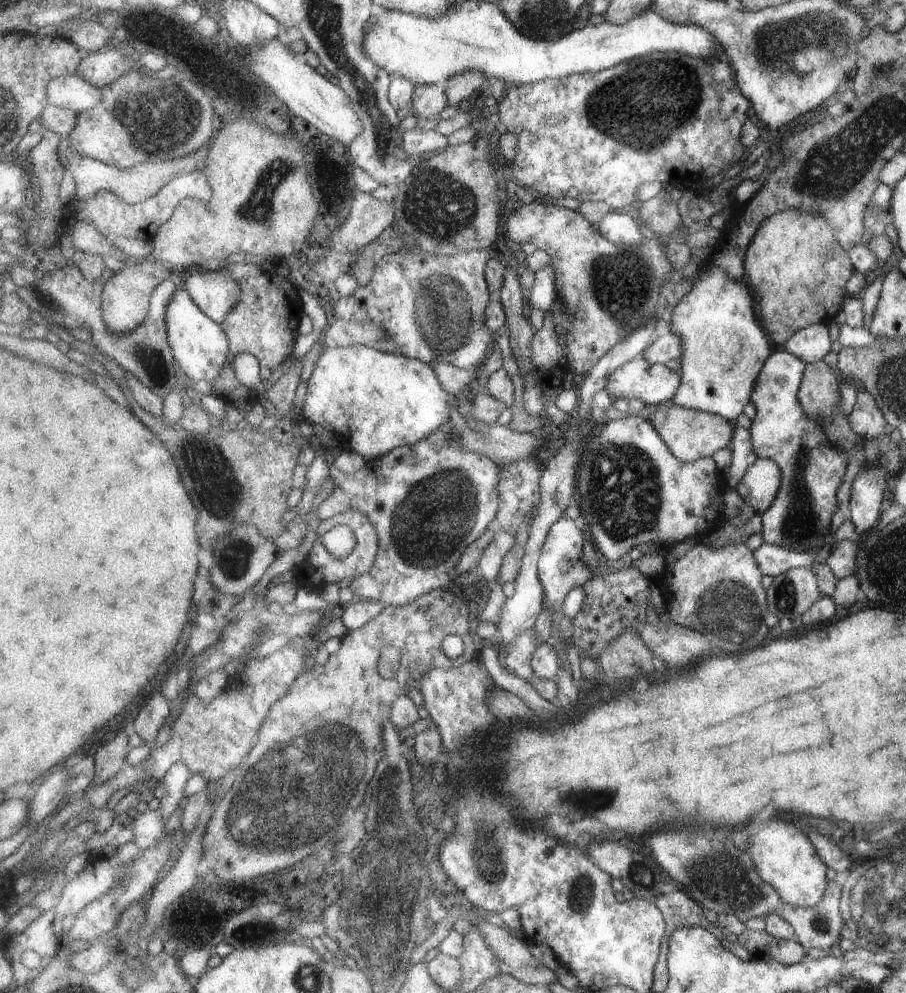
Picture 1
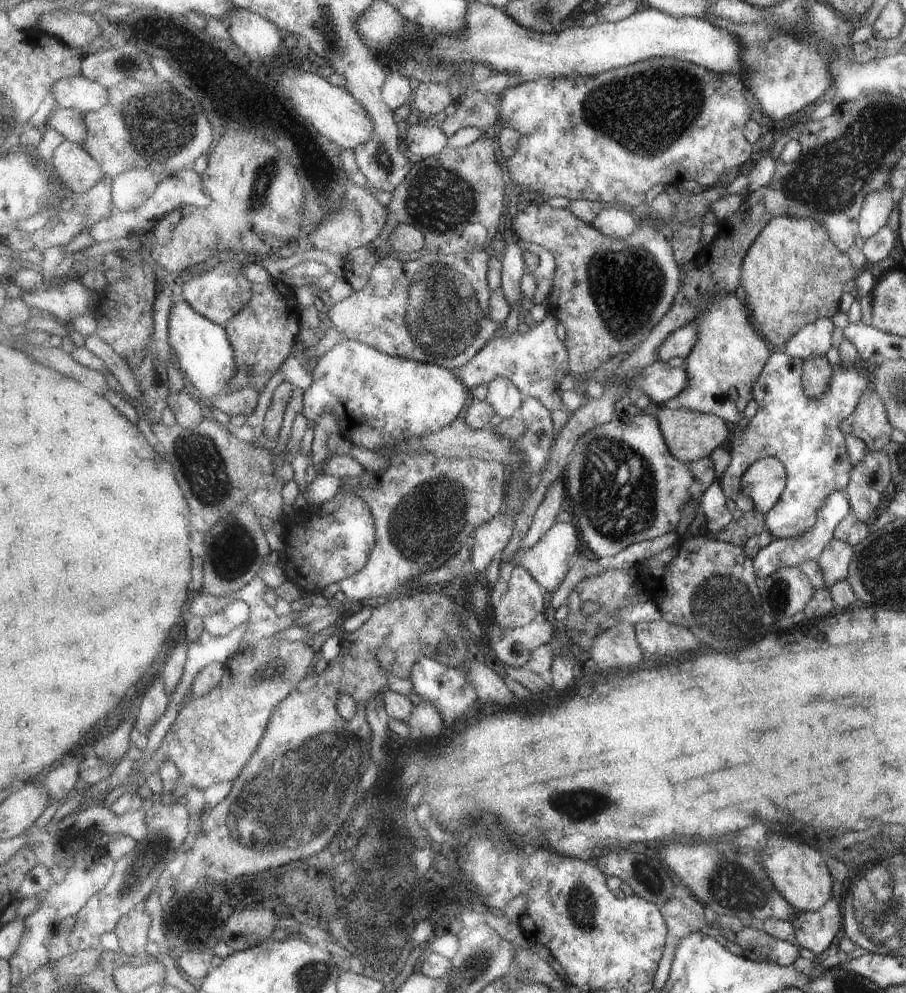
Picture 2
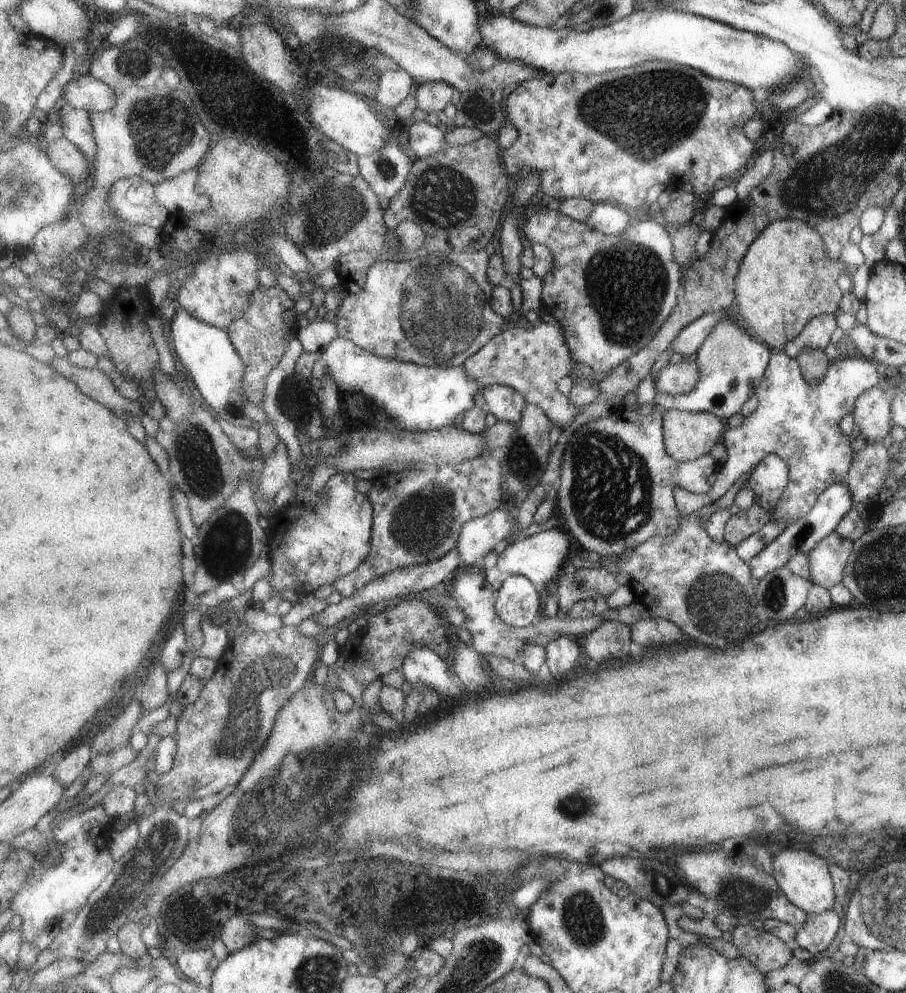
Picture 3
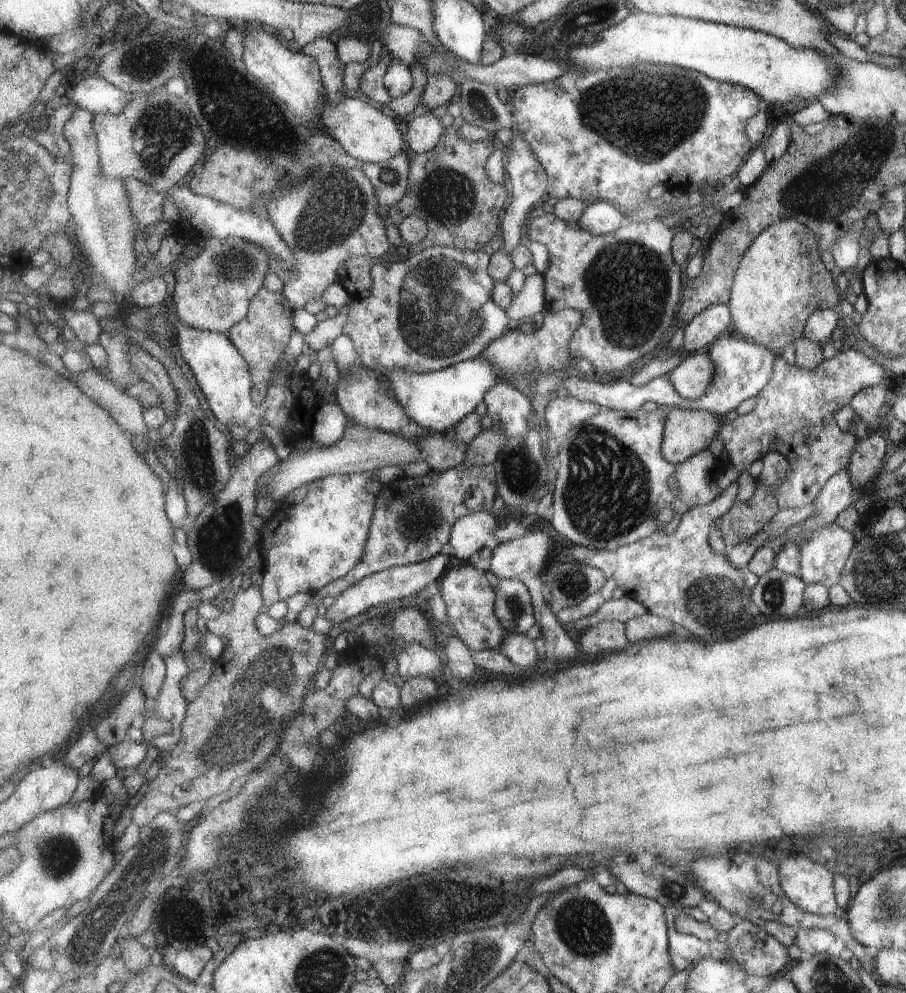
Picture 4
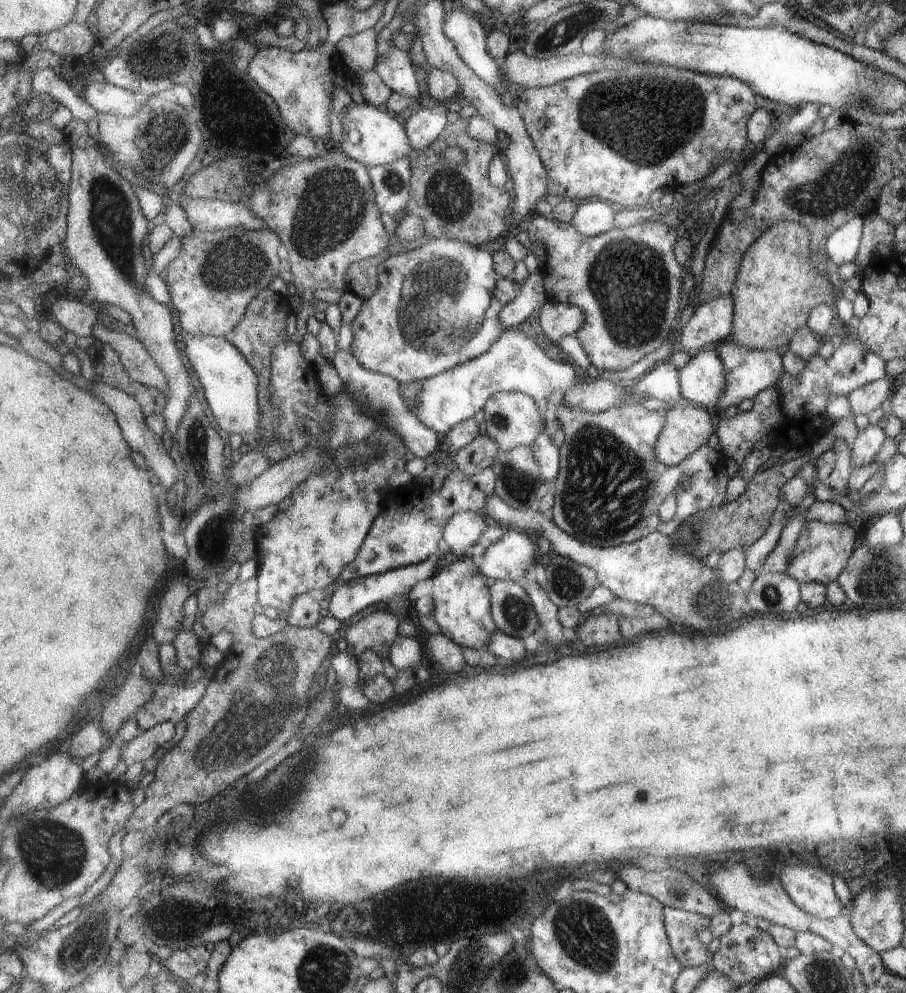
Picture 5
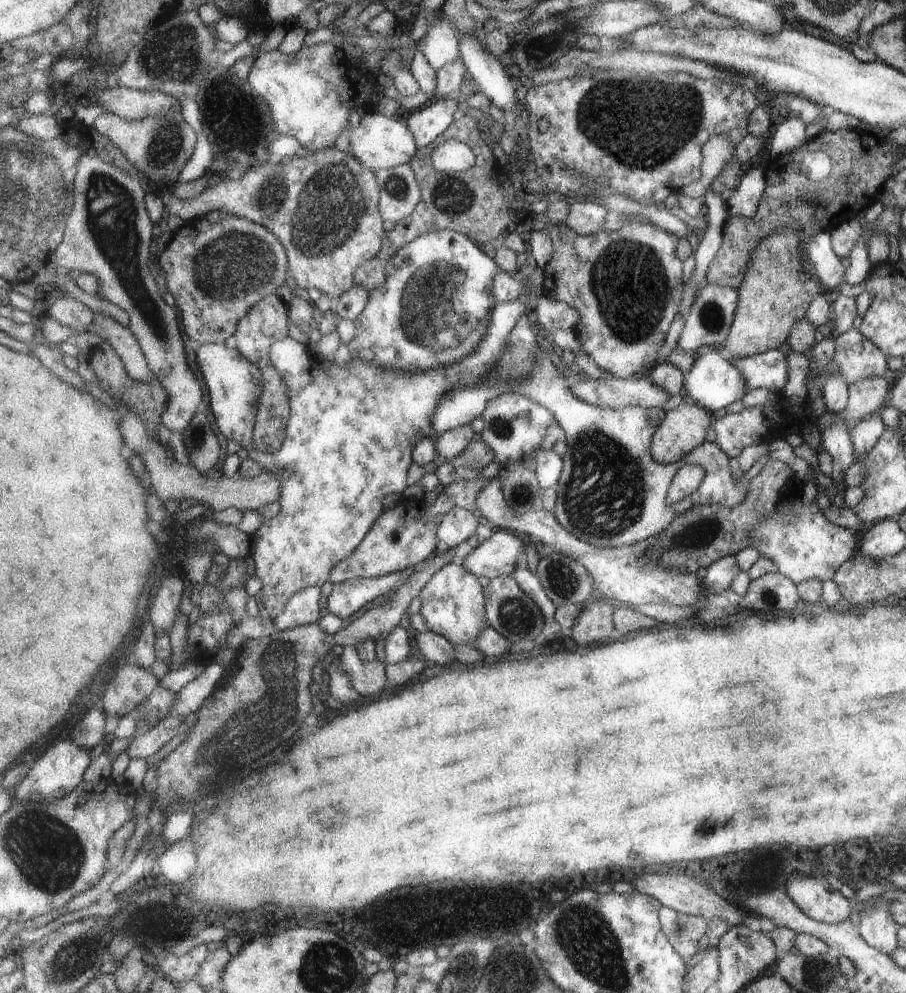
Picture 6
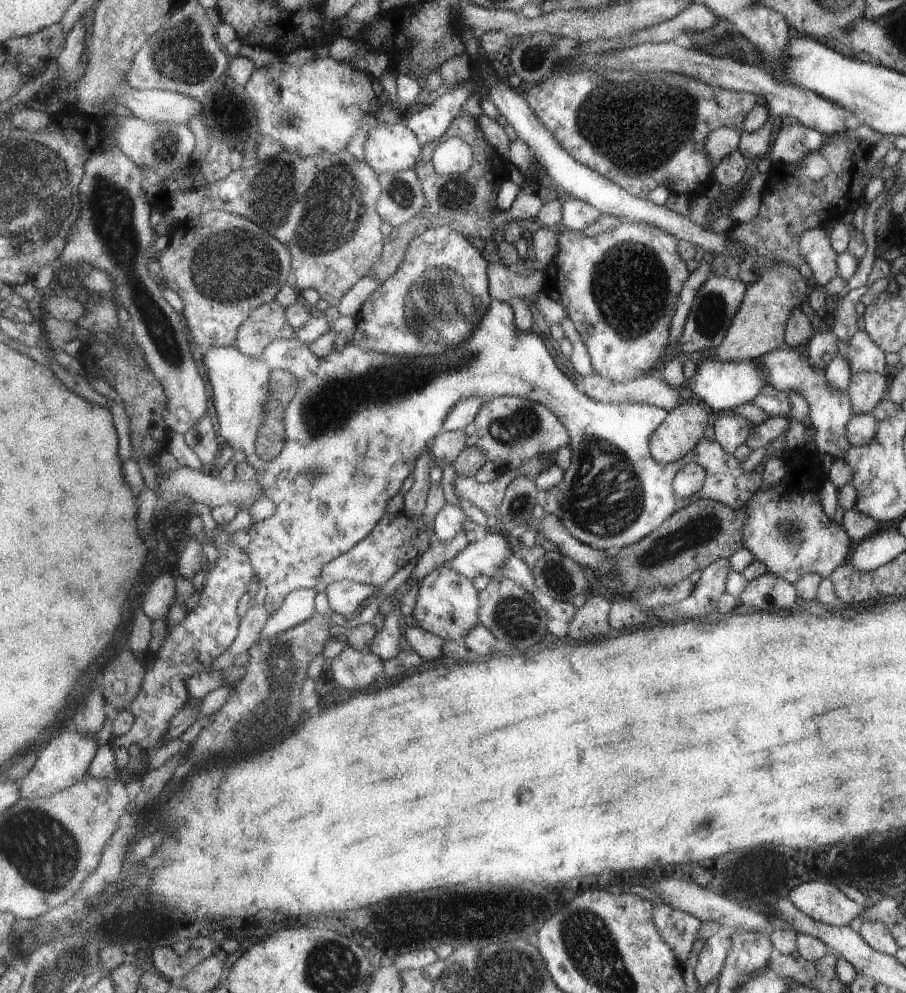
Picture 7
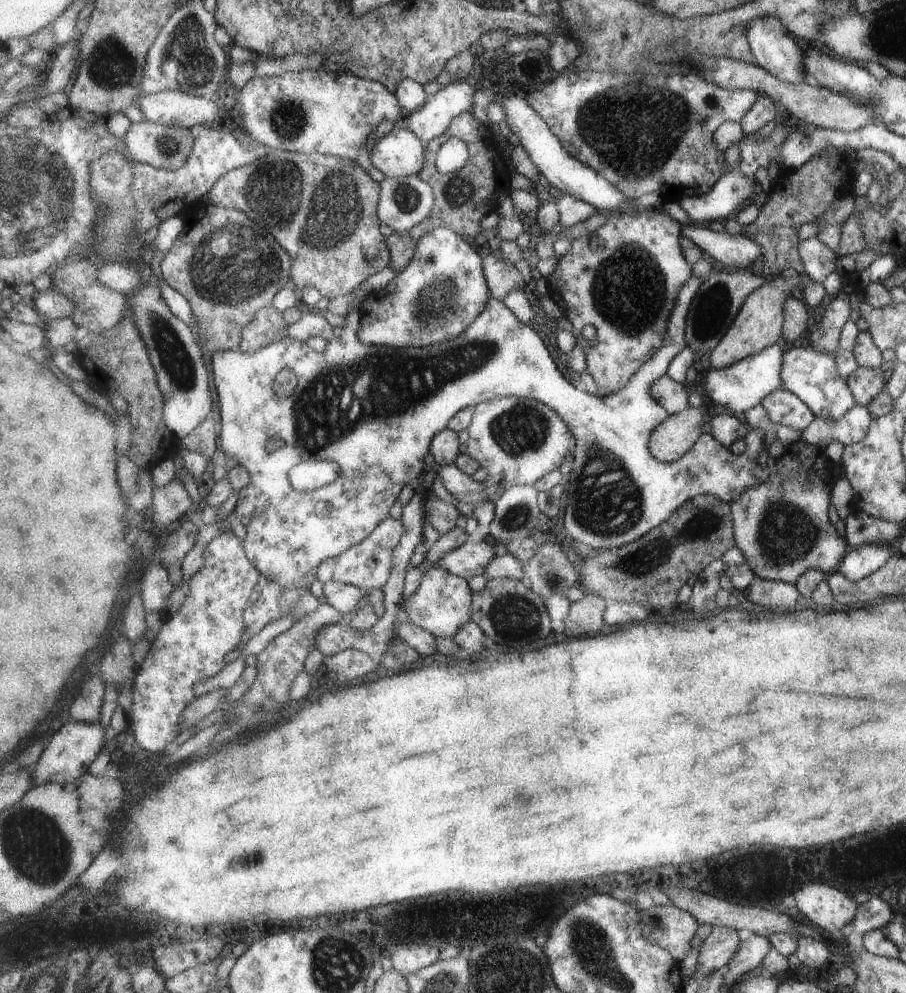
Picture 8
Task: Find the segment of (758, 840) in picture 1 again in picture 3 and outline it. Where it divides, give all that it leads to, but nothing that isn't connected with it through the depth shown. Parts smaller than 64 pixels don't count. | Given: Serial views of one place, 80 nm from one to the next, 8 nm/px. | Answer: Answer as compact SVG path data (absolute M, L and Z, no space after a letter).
M797 848L781 850L773 860L775 876L781 891L792 904L807 915L826 913L833 904L834 886L831 886L832 879L829 878L830 874L827 874L827 868L825 868L826 861L825 858L818 858Z

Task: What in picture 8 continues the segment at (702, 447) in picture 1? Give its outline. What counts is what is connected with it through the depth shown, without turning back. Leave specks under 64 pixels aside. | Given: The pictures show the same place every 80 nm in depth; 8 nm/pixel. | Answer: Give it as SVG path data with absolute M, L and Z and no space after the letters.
M687 407L669 415L650 436L651 454L661 462L676 464L694 450L703 434L705 414L701 407Z

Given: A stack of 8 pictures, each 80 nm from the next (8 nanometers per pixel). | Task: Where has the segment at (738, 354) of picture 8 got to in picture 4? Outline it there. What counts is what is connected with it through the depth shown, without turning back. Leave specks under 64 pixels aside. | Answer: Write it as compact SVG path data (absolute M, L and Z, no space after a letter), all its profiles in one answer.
M784 219L769 226L740 261L729 304L733 318L732 333L768 350L784 350L785 346L802 337L806 322L816 309L834 309L837 302L839 296L833 276L819 260L817 236L797 220Z

